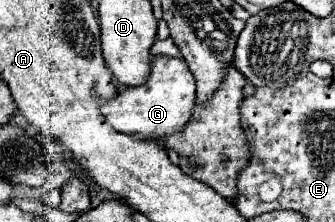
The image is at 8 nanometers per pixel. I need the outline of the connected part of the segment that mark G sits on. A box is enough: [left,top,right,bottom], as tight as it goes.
[102,56,196,140]

